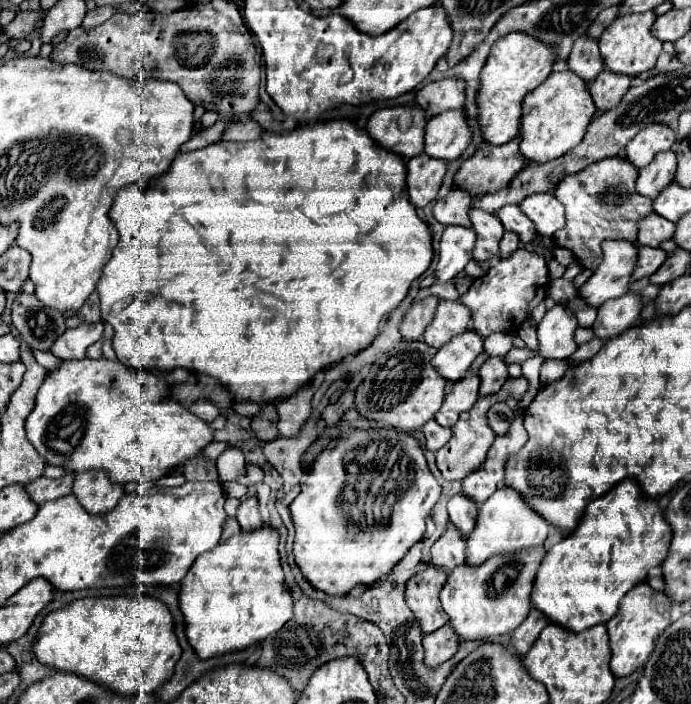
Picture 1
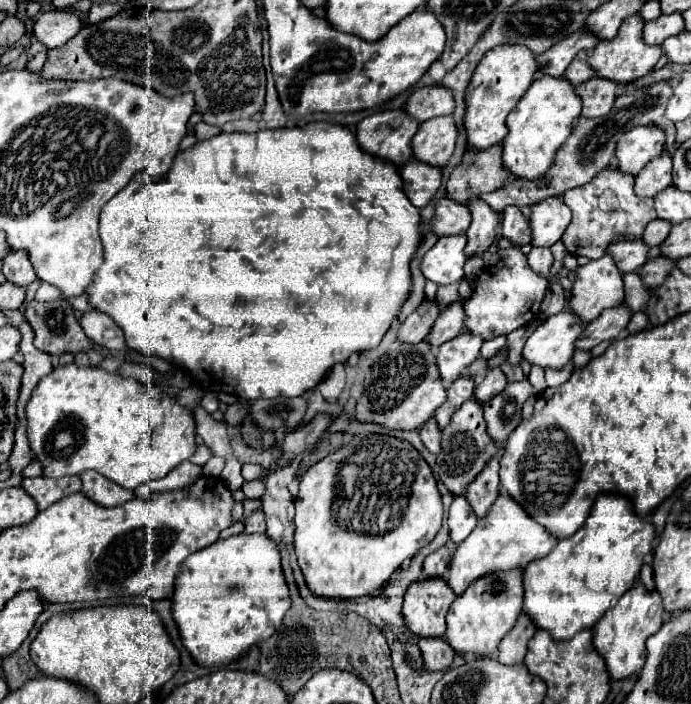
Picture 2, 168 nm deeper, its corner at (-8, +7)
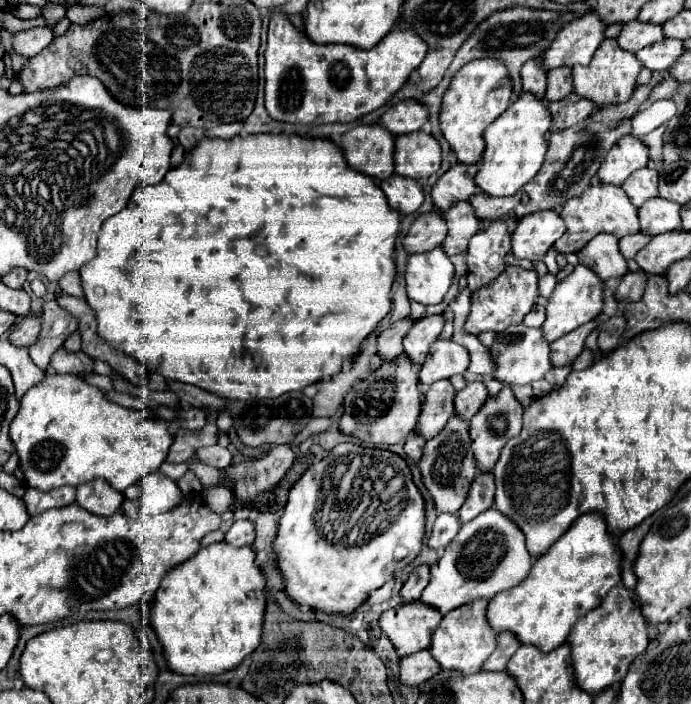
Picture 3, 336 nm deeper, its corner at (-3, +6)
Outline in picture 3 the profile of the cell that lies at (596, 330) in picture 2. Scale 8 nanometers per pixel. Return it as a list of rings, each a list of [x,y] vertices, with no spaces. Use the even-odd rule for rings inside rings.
[[[594,319],[590,323],[584,323],[584,327],[578,327],[576,331],[556,339],[550,343],[552,347],[552,363],[554,367],[562,367],[562,365],[570,365],[584,349],[584,341],[586,337],[598,327],[600,323]]]

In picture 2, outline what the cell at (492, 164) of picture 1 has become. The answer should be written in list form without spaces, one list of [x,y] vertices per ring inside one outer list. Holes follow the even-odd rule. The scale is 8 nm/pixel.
[[[501,146],[489,150],[467,150],[461,164],[451,172],[447,182],[447,198],[465,204],[483,192],[503,186],[509,174],[501,166]]]

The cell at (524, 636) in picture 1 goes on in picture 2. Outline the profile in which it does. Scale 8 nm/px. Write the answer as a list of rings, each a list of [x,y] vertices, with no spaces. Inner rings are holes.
[[[521,614],[513,626],[513,630],[501,640],[501,646],[499,646],[499,656],[497,660],[501,664],[519,664],[523,662],[525,654],[527,654],[527,642],[529,638],[533,636],[537,628],[533,626],[533,622]]]

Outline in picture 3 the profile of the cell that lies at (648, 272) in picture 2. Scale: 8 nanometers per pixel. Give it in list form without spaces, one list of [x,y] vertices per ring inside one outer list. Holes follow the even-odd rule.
[[[634,271],[634,273],[626,273],[616,289],[616,299],[624,301],[624,303],[632,303],[638,301],[640,295],[644,293],[644,283],[648,281],[648,275],[644,275],[644,271]]]

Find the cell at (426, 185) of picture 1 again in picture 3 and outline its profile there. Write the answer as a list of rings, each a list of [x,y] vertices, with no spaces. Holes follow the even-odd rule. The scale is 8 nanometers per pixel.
[[[392,175],[380,183],[380,189],[386,193],[390,207],[398,209],[402,215],[414,213],[424,201],[424,189],[416,179],[400,179],[400,175]]]

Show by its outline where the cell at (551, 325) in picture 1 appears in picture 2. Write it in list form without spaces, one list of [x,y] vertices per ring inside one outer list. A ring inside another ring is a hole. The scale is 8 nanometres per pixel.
[[[569,310],[549,316],[535,332],[525,340],[523,360],[543,370],[561,370],[573,356],[573,342],[579,338],[585,324]]]

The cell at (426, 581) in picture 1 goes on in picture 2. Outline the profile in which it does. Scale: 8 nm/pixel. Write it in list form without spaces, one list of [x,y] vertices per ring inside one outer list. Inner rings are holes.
[[[439,578],[437,582],[415,582],[409,586],[405,594],[401,618],[411,634],[419,638],[439,638],[445,634],[445,614],[451,604],[453,604],[453,590],[445,586],[443,578]]]

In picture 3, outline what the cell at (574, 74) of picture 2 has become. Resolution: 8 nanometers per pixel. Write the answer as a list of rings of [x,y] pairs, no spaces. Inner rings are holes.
[[[556,67],[556,69],[548,71],[548,89],[546,89],[548,101],[558,101],[572,93],[572,75],[570,73],[572,73],[572,67]]]

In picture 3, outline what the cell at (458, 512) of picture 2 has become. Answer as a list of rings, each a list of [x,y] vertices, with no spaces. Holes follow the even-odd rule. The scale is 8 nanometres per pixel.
[[[440,513],[436,523],[434,523],[434,529],[432,529],[432,535],[428,539],[428,545],[432,549],[444,549],[454,537],[456,533],[460,531],[460,519],[458,515],[448,515],[448,513]]]

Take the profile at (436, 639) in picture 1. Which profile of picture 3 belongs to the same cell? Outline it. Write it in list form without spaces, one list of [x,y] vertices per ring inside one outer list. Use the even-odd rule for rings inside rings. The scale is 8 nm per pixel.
[[[424,649],[424,651],[412,653],[400,661],[400,681],[404,685],[418,687],[424,681],[428,681],[430,677],[434,677],[440,669],[442,667],[436,665],[436,659],[432,659],[430,651]]]

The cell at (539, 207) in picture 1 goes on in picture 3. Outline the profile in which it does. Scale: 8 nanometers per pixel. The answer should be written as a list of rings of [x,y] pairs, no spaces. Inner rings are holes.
[[[548,209],[526,215],[512,233],[512,253],[522,259],[540,259],[564,235],[564,219]]]

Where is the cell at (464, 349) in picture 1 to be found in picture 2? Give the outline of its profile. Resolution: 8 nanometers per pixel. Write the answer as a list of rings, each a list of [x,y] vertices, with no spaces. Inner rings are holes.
[[[459,334],[457,338],[451,338],[449,342],[441,344],[437,350],[437,368],[441,374],[441,382],[449,386],[459,376],[467,374],[469,364],[479,356],[483,340],[473,334]]]

